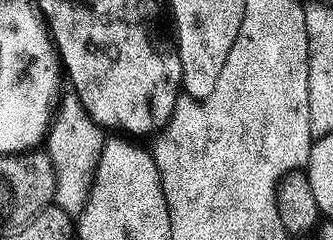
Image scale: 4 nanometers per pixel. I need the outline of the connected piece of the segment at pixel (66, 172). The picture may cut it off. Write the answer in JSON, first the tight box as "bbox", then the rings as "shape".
{"bbox":[46,91,106,217],"shape":[[[72,91],[65,93],[59,98],[57,113],[47,132],[46,152],[53,161],[57,179],[53,202],[65,213],[76,217],[82,212],[87,201],[90,185],[94,180],[95,167],[98,166],[99,155],[102,154],[102,147],[106,141],[103,130],[84,111],[78,97]]]}

